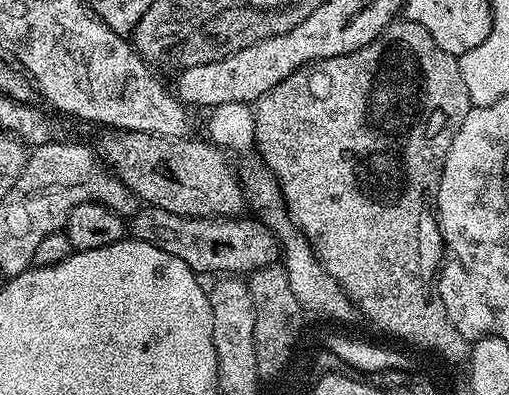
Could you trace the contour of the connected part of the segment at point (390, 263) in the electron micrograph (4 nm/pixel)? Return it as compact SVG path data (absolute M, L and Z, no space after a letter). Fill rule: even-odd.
M398 18L389 23L367 46L351 54L317 60L313 64L305 65L304 68L297 68L271 90L262 94L253 108L256 151L265 167L273 171L273 177L279 182L285 207L293 217L294 224L309 239L314 254L326 271L337 280L344 292L348 292L352 307L356 311L358 308L375 327L398 336L401 342L429 345L429 349L438 357L452 361L469 358L471 344L463 334L459 334L459 330L455 330L455 322L451 322L435 283L443 264L441 227L437 225L435 201L443 166L447 162L447 150L451 150L451 142L459 126L463 126L463 118L467 118L470 107L467 85L464 84L463 74L459 70L458 57L443 50L443 46L439 46L439 42L435 42L435 38L431 38L431 34L423 30L423 26Z

